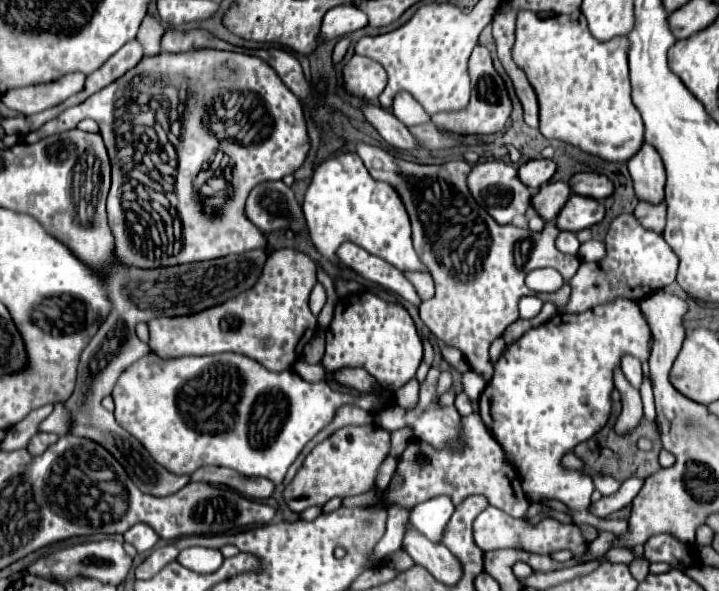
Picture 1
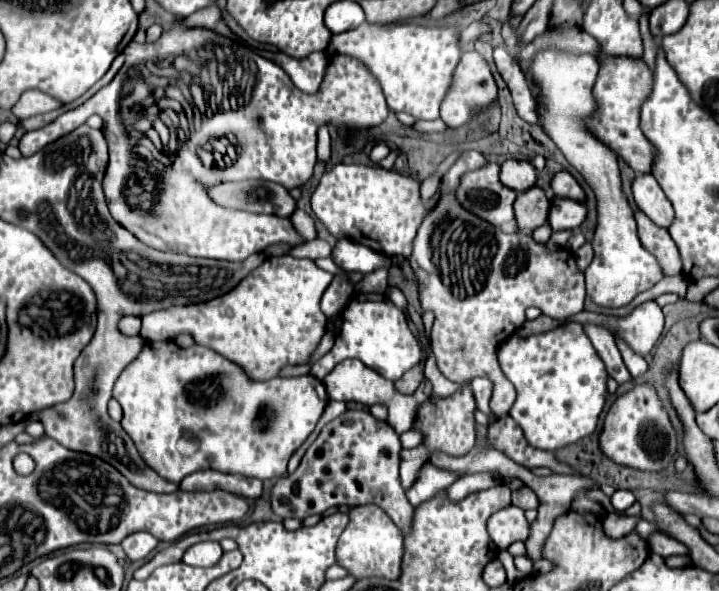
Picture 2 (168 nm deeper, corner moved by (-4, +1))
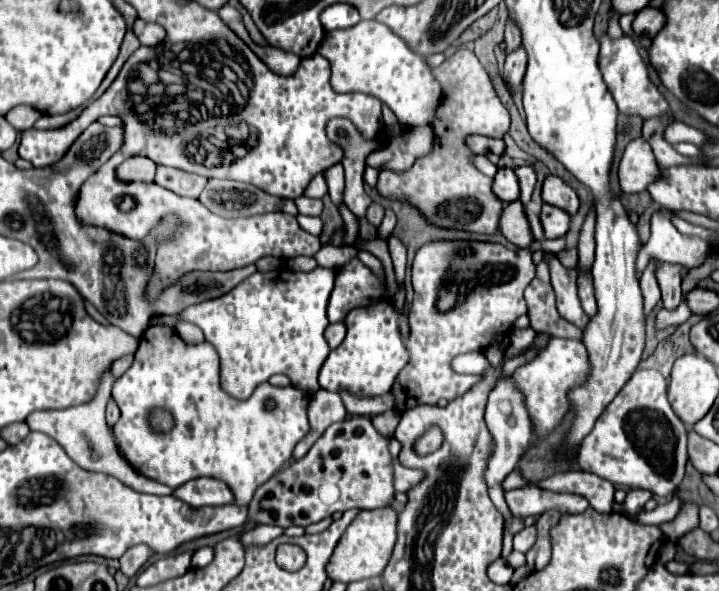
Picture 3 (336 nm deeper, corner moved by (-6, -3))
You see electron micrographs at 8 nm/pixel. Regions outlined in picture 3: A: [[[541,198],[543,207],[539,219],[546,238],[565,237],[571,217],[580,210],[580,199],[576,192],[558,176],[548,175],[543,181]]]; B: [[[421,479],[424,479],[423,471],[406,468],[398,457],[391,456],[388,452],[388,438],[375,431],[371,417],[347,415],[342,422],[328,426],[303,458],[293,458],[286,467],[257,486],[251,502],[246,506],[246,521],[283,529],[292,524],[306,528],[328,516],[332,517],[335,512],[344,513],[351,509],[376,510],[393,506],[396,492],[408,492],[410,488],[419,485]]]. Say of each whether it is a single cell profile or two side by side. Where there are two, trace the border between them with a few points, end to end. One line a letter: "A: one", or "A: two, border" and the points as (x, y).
A: two, border (543, 203), (546, 202), (560, 207), (570, 217)
B: two, border (392, 457), (392, 485), (396, 491)

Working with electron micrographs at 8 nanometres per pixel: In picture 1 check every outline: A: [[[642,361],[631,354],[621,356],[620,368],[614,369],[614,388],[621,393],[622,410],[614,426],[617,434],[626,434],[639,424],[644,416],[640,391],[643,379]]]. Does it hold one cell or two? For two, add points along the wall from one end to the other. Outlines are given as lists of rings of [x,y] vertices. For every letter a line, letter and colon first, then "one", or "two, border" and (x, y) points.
A: two, border (620, 368), (624, 377), (637, 390)

